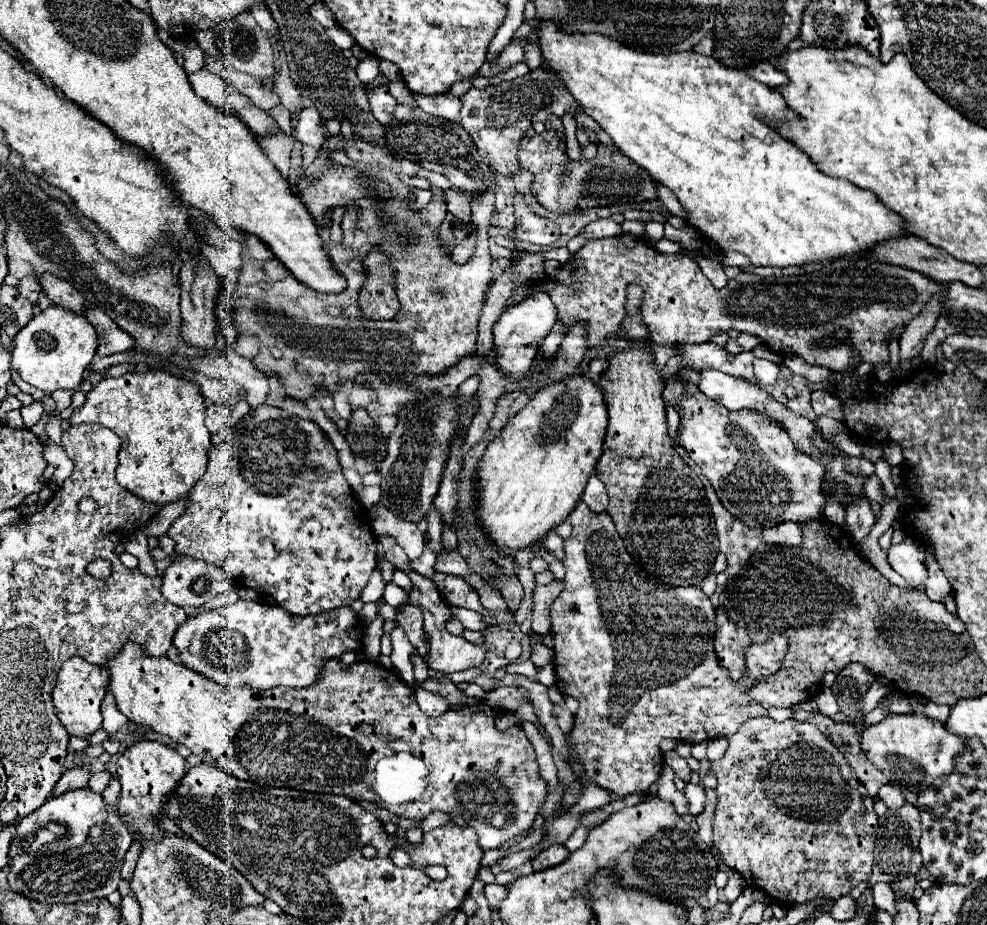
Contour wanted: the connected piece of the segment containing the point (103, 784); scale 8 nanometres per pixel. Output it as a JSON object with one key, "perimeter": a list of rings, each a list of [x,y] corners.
{"perimeter":[[[103,770],[103,772],[97,772],[97,774],[93,774],[93,776],[91,776],[91,780],[89,780],[89,788],[101,794],[103,790],[107,790],[109,782],[111,782],[111,772]]]}

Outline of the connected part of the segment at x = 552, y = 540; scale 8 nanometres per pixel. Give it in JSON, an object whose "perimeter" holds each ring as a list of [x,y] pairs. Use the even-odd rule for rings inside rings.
{"perimeter":[[[553,530],[553,532],[549,532],[547,534],[547,538],[545,538],[545,542],[543,542],[559,560],[563,558],[563,538]]]}

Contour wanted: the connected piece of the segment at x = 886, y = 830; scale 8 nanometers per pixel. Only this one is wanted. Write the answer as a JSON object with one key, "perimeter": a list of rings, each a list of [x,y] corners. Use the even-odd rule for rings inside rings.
{"perimeter":[[[905,802],[903,808],[899,808],[895,812],[887,810],[887,814],[879,818],[877,840],[875,840],[875,866],[873,866],[871,878],[865,882],[865,886],[869,888],[877,882],[897,882],[901,878],[917,874],[923,864],[921,854],[919,854],[919,836],[921,836],[919,810],[913,804]]]}

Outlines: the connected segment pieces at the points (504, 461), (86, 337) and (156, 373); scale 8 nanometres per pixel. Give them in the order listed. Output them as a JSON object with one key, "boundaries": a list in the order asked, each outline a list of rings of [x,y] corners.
{"boundaries":[[[[583,374],[569,376],[541,388],[529,404],[507,422],[501,434],[487,446],[477,468],[479,520],[497,546],[501,546],[507,554],[515,554],[519,548],[539,542],[551,528],[559,526],[571,514],[589,476],[595,472],[605,428],[607,404],[603,404],[603,392],[599,392],[599,386]]],[[[59,306],[39,312],[25,328],[17,332],[11,348],[13,370],[31,386],[53,394],[55,390],[77,390],[85,368],[97,352],[97,334],[85,316],[73,314]]],[[[149,370],[145,374],[129,372],[119,378],[103,378],[87,394],[87,400],[81,408],[73,410],[69,418],[71,426],[77,424],[101,424],[111,428],[121,438],[117,482],[127,488],[131,494],[139,496],[149,504],[171,504],[189,494],[195,482],[203,476],[207,468],[207,452],[211,448],[211,434],[205,426],[205,404],[199,394],[197,384],[175,378],[165,370]]]]}

